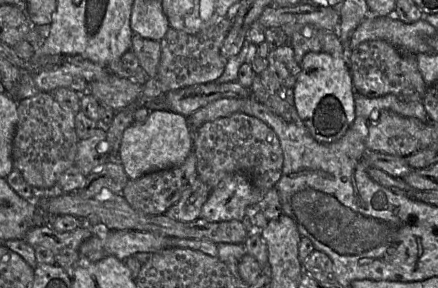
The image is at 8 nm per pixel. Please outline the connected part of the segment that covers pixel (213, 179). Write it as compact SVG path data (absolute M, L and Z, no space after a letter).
M243 112L206 122L193 130L193 153L197 159L198 178L207 184L211 191L228 175L243 173L249 177L257 192L262 194L275 187L282 174L283 152L276 133L265 122Z

